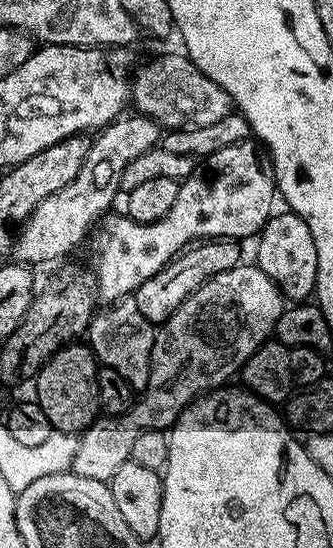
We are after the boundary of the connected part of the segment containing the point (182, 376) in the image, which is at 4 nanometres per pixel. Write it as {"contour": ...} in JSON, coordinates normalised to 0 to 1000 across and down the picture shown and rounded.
{"contour":[[[718,480],[709,489],[691,489],[619,511],[541,560],[529,560],[529,568],[502,586],[486,588],[462,611],[444,699],[411,719],[384,750],[345,761],[297,759],[261,783],[246,785],[234,797],[216,861],[252,874],[324,881],[336,867],[348,867],[348,859],[360,859],[360,852],[372,852],[372,845],[387,841],[396,816],[423,790],[471,783],[508,785],[580,732],[622,714],[676,704],[688,697],[679,693],[700,681],[706,686],[778,631],[814,617],[826,591],[856,564],[853,544],[829,516],[817,516],[817,509],[805,509],[805,502],[781,495],[775,482],[739,482]]]}

